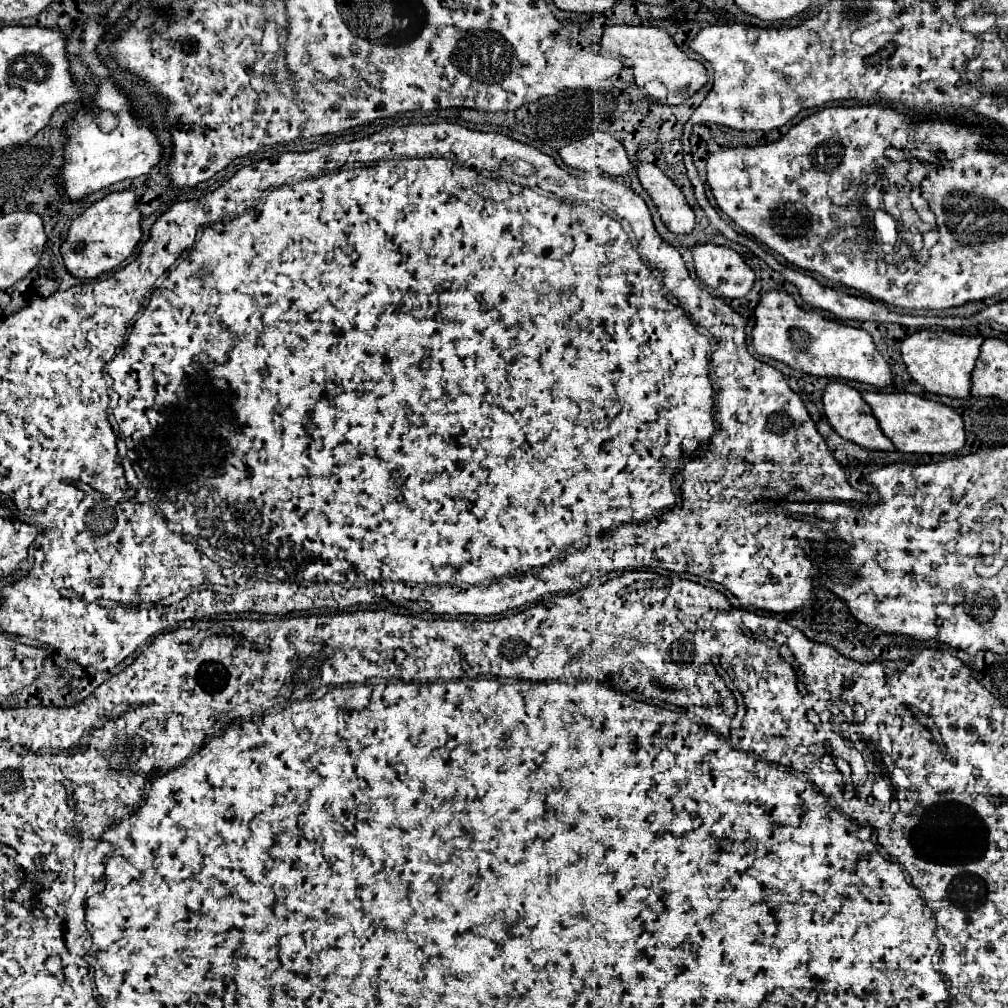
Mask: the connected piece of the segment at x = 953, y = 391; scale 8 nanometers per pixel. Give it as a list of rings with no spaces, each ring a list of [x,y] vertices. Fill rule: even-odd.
[[[918,331],[910,335],[902,343],[902,359],[906,363],[908,373],[934,395],[944,395],[952,399],[970,397],[972,387],[972,371],[980,353],[982,337],[960,337],[952,333],[936,333],[936,331]]]

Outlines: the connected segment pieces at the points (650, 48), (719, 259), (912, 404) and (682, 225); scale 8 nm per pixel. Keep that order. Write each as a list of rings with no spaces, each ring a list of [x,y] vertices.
[[[630,25],[606,27],[602,33],[602,49],[618,51],[620,55],[628,57],[632,61],[636,85],[646,91],[648,99],[662,103],[662,105],[684,103],[688,97],[692,97],[696,91],[700,91],[708,81],[706,67],[700,61],[682,53],[664,29],[630,27]]]
[[[722,245],[694,247],[694,269],[698,279],[724,297],[744,297],[754,285],[754,273],[742,255]]]
[[[862,393],[872,407],[882,433],[906,453],[956,453],[966,445],[966,431],[962,417],[948,405],[922,399],[912,393]]]
[[[640,163],[638,179],[654,201],[662,223],[678,235],[688,235],[694,229],[694,211],[682,195],[680,187],[668,179],[656,165]]]

